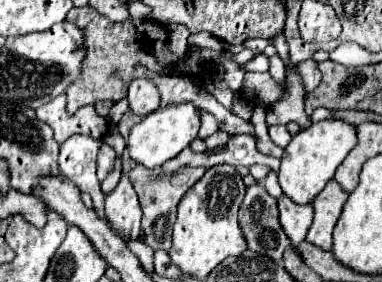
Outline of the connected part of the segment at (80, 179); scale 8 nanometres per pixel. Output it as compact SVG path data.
M72 136L60 146L60 172L68 180L72 180L80 192L88 192L94 200L94 210L100 218L104 218L104 194L100 190L100 182L96 178L96 156L104 140L94 140L88 136Z

